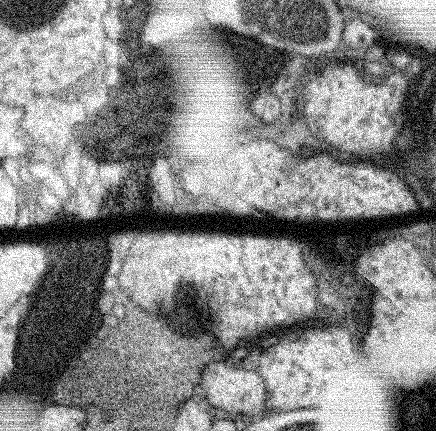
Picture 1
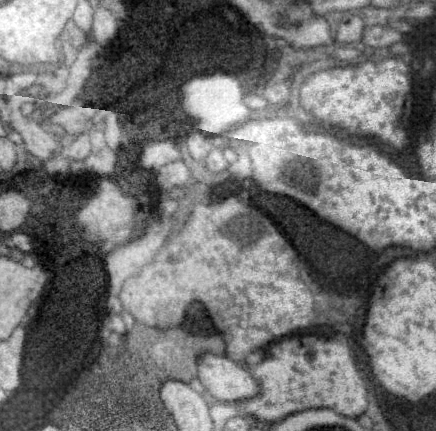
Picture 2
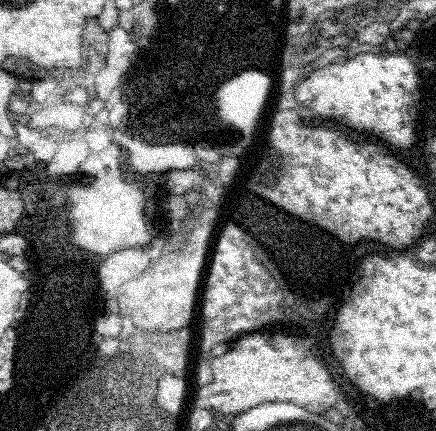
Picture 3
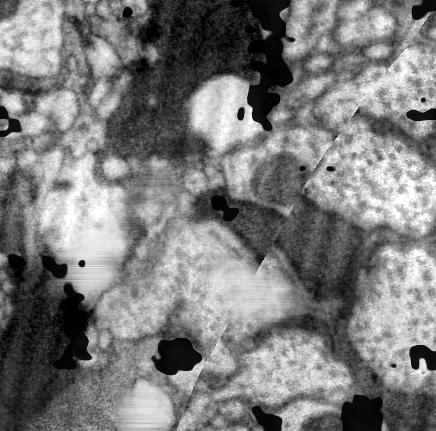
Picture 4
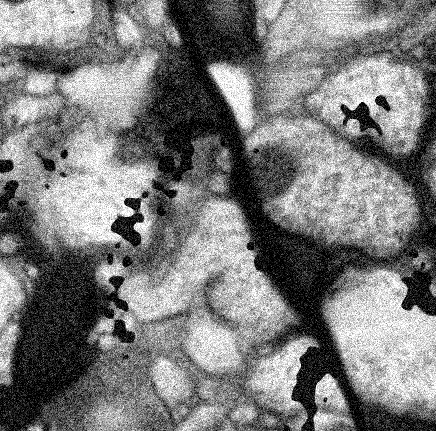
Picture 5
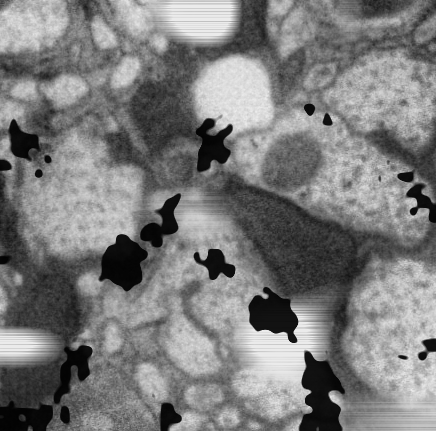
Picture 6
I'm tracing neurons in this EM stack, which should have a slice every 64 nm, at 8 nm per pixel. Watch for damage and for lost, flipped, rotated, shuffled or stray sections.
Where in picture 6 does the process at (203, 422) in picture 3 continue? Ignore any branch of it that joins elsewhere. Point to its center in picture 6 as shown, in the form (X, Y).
(229, 416)

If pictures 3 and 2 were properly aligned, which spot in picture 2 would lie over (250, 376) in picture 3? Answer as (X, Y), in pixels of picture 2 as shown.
(291, 384)

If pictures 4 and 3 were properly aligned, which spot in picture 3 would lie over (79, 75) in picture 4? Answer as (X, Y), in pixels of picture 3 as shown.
(97, 65)

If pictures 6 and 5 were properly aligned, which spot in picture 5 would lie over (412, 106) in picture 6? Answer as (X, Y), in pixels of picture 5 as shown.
(399, 111)

